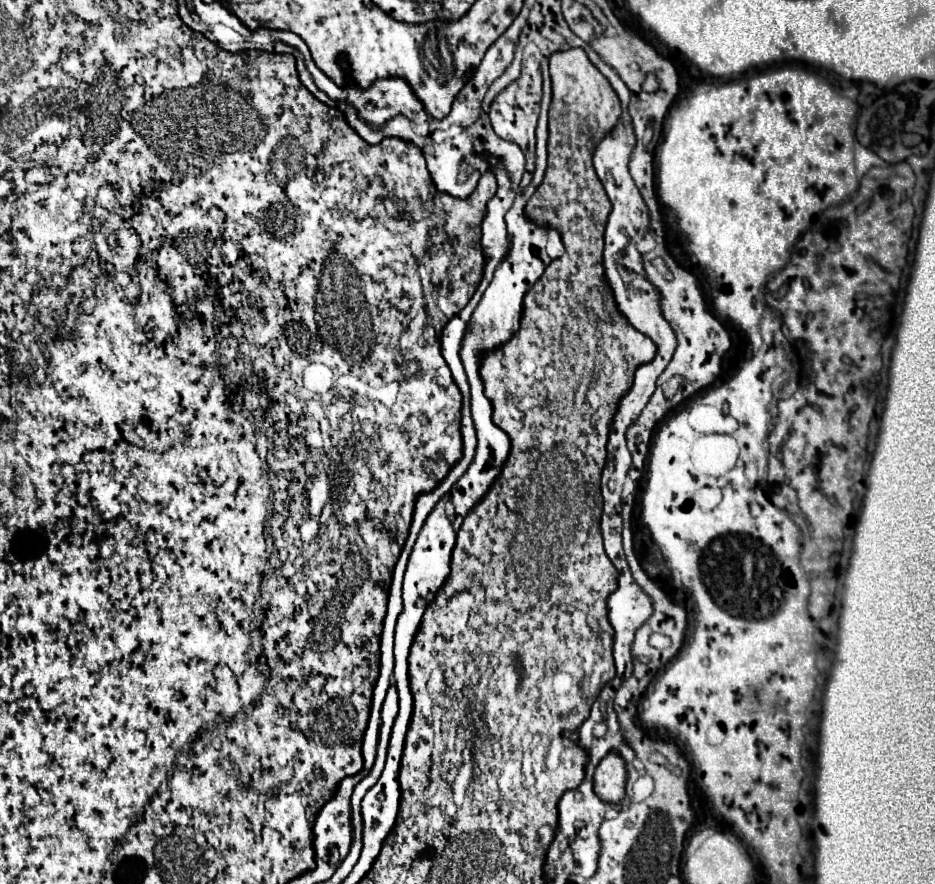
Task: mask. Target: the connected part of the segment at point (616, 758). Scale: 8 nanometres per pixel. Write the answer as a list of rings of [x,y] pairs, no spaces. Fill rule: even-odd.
[[[608,752],[594,772],[594,790],[604,802],[620,802],[624,798],[626,780],[624,758],[618,752]]]

